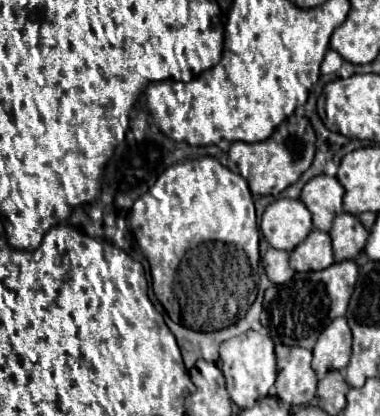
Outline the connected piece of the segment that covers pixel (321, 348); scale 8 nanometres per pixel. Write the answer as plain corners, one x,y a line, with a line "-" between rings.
344,317
334,319
318,337
314,347
312,369
322,379
332,369
344,369
350,361
352,331

